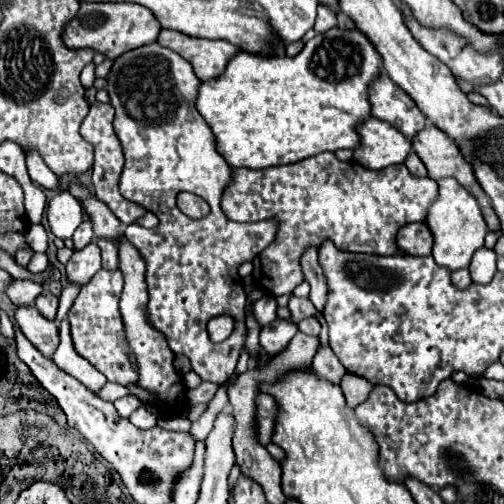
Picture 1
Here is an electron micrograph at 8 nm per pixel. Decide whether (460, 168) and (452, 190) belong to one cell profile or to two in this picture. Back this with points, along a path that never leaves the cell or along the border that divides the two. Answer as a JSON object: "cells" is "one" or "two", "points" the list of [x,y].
{"cells":"two","points":[[438,181],[447,178],[455,179],[467,192],[470,192],[481,207],[488,231]]}

